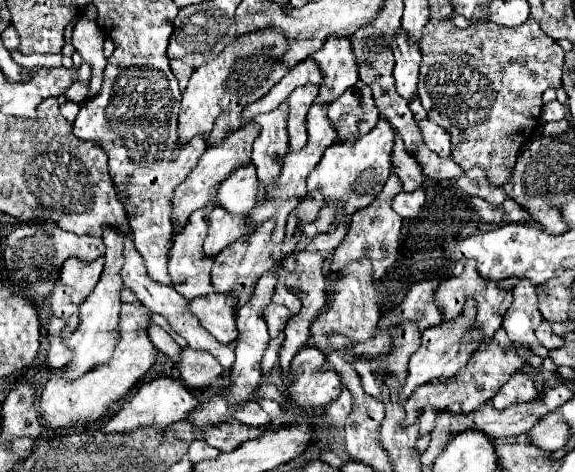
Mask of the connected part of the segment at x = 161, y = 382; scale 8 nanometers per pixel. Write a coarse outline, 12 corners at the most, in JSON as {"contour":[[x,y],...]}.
{"contour":[[171,376],[143,384],[103,432],[167,428],[201,404]]}

